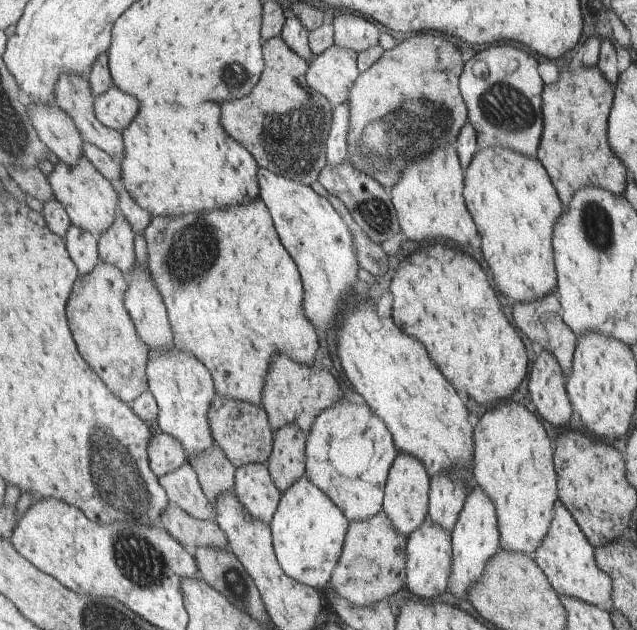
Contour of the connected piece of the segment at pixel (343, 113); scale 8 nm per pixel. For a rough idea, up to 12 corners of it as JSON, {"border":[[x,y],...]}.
{"border":[[335,108],[326,156],[329,165],[349,158],[352,108]]}

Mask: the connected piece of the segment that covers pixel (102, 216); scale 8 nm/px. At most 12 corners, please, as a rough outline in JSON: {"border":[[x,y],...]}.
{"border":[[85,156],[48,174],[72,224],[101,236],[121,213],[117,184]]}

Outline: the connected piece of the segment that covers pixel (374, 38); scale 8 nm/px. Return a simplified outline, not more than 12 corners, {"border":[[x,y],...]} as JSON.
{"border":[[351,10],[336,11],[334,44],[359,54],[379,44],[372,21]]}

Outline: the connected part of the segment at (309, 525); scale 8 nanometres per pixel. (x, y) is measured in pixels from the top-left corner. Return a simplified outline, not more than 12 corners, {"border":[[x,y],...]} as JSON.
{"border":[[307,475],[270,522],[284,571],[330,587],[350,520]]}

